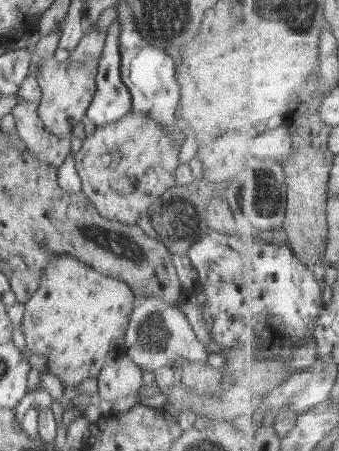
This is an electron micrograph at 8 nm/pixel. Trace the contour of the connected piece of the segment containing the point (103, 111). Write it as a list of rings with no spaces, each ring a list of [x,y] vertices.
[[[119,19],[108,27],[108,35],[99,66],[97,67],[96,91],[87,116],[96,126],[118,121],[132,111],[132,97],[128,87],[121,80],[121,57],[119,50]]]

